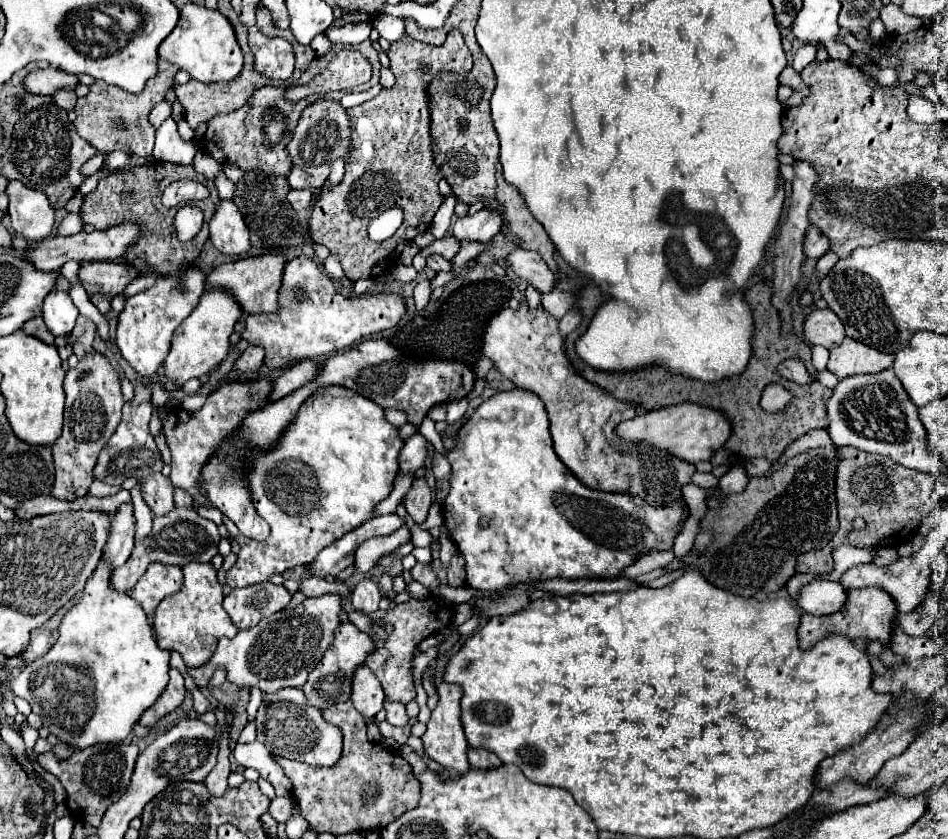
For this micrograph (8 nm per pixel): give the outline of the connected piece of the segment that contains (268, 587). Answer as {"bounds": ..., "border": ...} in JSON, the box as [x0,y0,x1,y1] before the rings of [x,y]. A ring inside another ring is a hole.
{"bounds":[223,583,291,629],"border":[[[255,583],[253,587],[233,589],[223,599],[223,609],[239,629],[249,629],[261,619],[285,609],[291,601],[291,593],[283,585]]]}

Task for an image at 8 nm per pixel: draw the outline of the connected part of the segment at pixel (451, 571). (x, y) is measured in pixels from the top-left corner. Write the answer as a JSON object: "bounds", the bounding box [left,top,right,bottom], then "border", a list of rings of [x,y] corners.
{"bounds":[447,553,465,587],"border":[[[455,553],[447,565],[447,583],[451,587],[463,587],[465,585],[465,561],[461,559],[459,553]]]}

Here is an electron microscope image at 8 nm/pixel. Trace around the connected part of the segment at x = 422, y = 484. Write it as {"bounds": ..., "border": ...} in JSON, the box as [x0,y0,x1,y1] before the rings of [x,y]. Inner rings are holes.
{"bounds":[405,479,431,523],"border":[[[415,479],[409,493],[405,495],[405,509],[413,517],[415,523],[423,523],[427,519],[427,511],[431,507],[431,489],[425,479]]]}

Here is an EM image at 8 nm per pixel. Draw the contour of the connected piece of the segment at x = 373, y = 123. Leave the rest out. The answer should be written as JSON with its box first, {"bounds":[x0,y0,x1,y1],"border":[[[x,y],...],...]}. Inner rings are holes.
{"bounds":[309,29,473,281],"border":[[[457,29],[449,31],[447,39],[443,45],[435,47],[429,43],[415,41],[413,37],[405,35],[405,39],[399,39],[393,43],[387,51],[387,57],[391,61],[391,71],[395,75],[395,85],[391,89],[381,89],[377,97],[371,101],[351,107],[349,109],[349,119],[353,123],[353,151],[349,153],[349,159],[345,159],[345,175],[339,185],[325,183],[321,193],[317,195],[311,211],[309,211],[309,235],[315,243],[329,247],[335,251],[341,259],[341,267],[347,275],[347,279],[357,281],[357,279],[375,279],[387,271],[391,271],[399,263],[399,255],[407,243],[413,241],[415,235],[427,231],[431,227],[433,215],[437,213],[441,205],[441,195],[437,183],[441,181],[441,171],[433,163],[433,153],[431,153],[431,133],[429,133],[429,95],[427,95],[427,85],[433,79],[435,73],[439,71],[455,71],[455,73],[467,73],[469,67],[473,65],[471,53],[467,45],[463,43],[463,37]],[[399,205],[403,209],[405,221],[403,225],[395,231],[393,237],[389,237],[383,243],[375,243],[367,237],[367,225],[373,217],[381,215],[385,209]]]}

